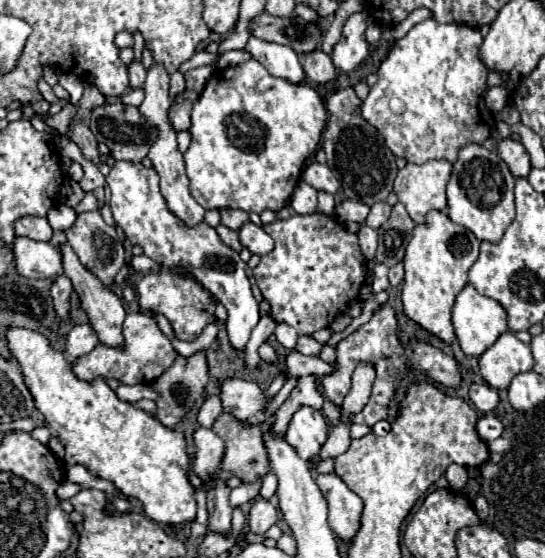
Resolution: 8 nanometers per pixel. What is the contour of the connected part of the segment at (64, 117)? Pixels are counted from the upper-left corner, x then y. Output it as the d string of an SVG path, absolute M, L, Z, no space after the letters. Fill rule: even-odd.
M68 104L66 108L62 108L62 112L60 112L60 114L56 114L56 116L40 114L40 118L44 120L44 124L46 124L46 126L56 128L62 136L68 136L68 126L70 126L70 122L72 122L74 114L76 114L76 108L74 108L72 104Z

